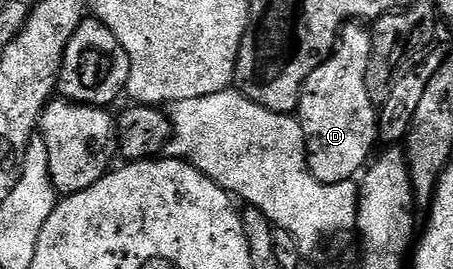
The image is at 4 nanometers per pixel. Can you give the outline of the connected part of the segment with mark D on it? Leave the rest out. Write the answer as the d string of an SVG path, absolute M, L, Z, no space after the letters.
M346 24L341 27L336 45L330 51L328 58L321 61L315 68L315 72L311 72L311 76L307 76L303 84L301 99L297 101L295 117L301 124L303 158L316 182L339 184L356 179L362 173L366 163L370 161L369 149L373 146L373 138L375 139L377 129L377 110L374 101L368 96L369 90L365 84L370 54L370 31L361 24Z

